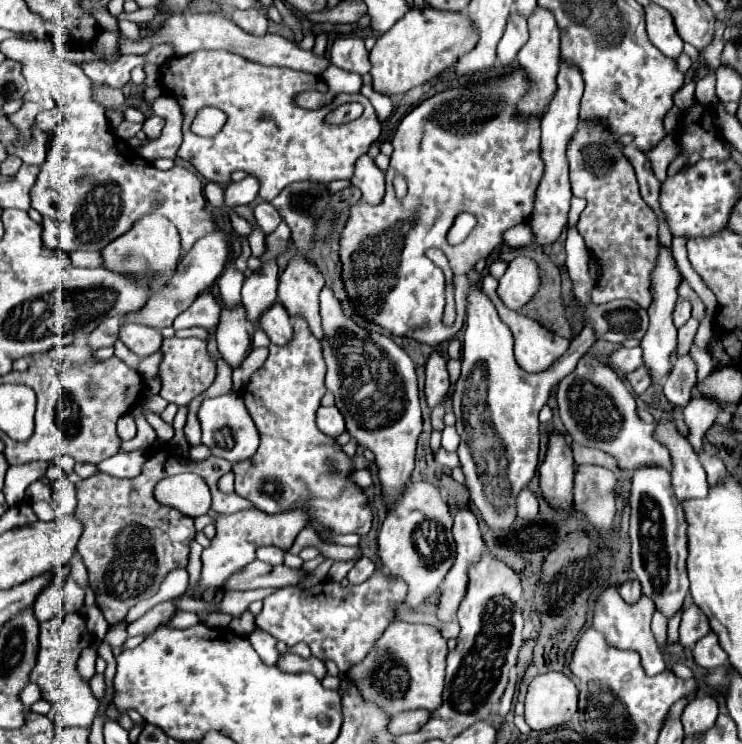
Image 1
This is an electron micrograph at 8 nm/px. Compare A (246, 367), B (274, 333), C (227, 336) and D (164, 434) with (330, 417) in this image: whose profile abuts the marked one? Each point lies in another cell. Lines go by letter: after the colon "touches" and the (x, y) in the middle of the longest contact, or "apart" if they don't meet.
A: apart
B: apart
C: apart
D: apart

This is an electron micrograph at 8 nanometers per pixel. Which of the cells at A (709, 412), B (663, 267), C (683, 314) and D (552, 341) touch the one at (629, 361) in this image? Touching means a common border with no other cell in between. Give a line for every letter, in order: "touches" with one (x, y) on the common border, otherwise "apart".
A: apart
B: touches (642, 354)
C: apart
D: apart

